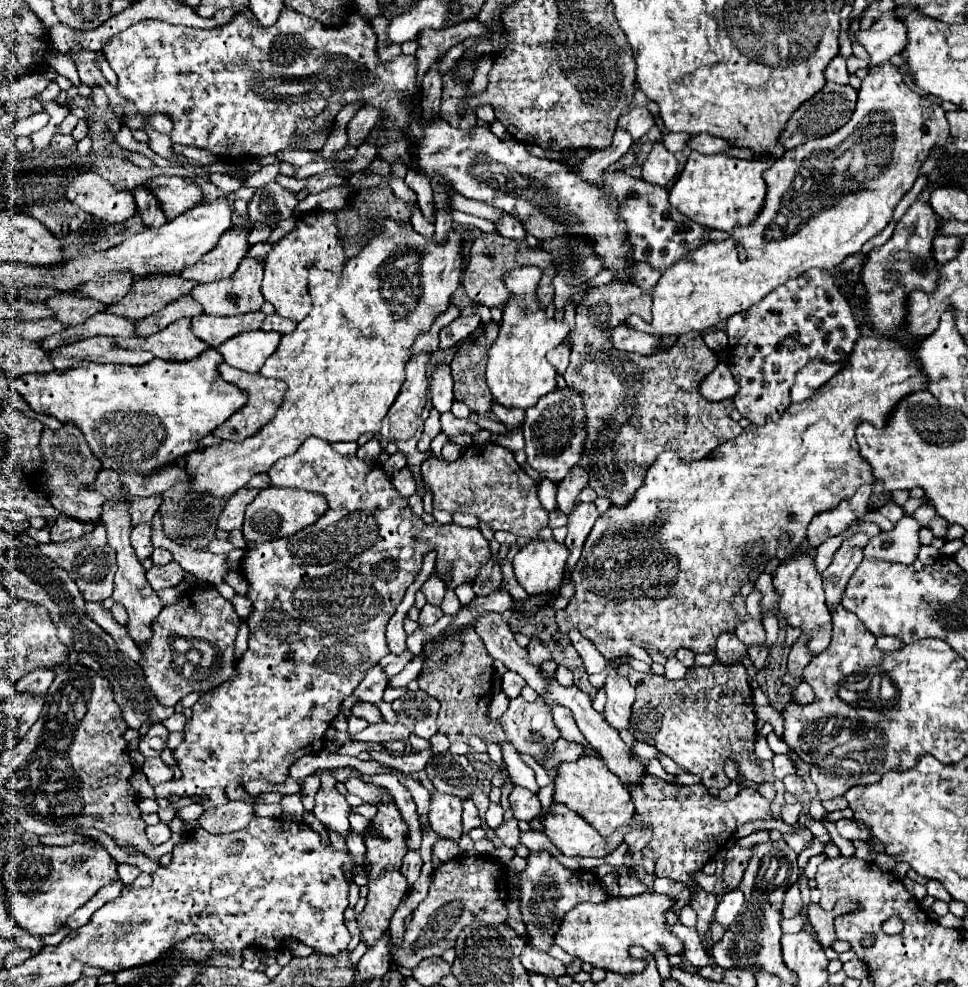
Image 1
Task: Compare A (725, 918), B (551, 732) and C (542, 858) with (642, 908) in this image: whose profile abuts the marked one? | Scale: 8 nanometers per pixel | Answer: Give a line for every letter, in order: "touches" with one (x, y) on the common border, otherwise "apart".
A: apart
B: apart
C: touches (572, 908)

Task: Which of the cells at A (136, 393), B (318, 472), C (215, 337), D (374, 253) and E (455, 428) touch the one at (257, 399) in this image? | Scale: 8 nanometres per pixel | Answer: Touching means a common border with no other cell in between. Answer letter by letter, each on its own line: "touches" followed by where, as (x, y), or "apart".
A: touches (238, 388)
B: apart
C: apart
D: touches (275, 412)
E: apart

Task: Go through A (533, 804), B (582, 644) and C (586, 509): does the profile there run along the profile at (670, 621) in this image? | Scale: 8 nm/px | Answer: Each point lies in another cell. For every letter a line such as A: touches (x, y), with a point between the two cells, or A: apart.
A: apart
B: touches (590, 640)
C: touches (584, 543)

